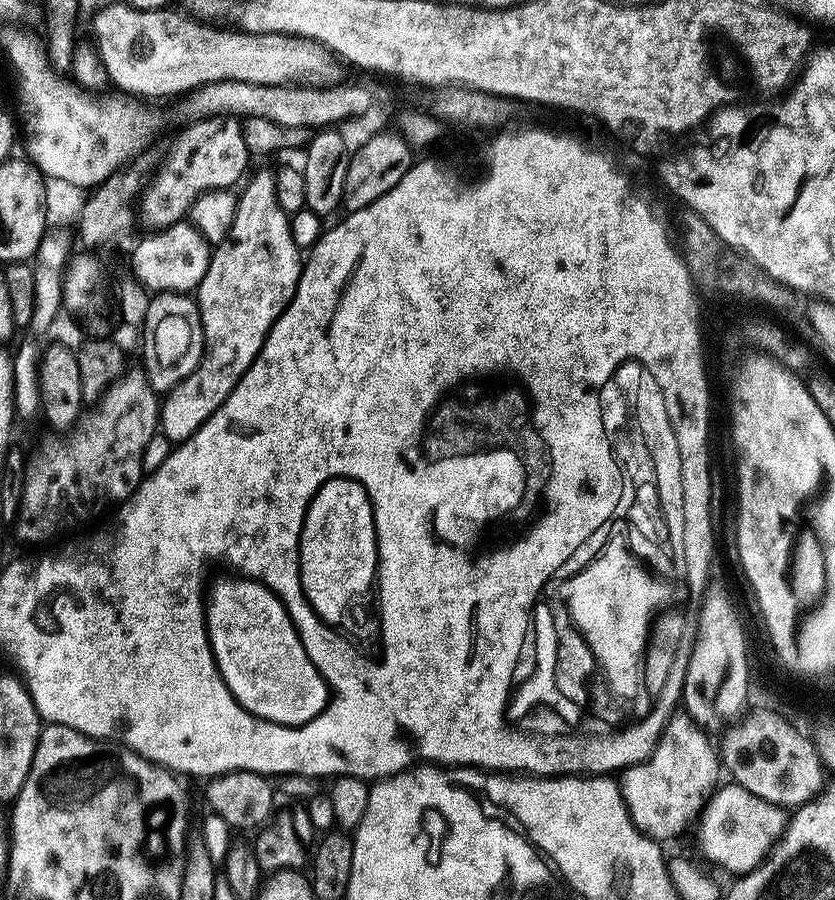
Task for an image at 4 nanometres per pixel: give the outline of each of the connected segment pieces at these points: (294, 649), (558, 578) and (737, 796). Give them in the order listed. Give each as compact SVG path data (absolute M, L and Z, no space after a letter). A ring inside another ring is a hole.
M234 576L210 590L205 605L208 640L235 703L255 716L296 727L322 712L332 692L302 646L288 611L263 583Z
M620 356L620 360L616 360L616 364L612 364L612 372L608 372L608 376L604 376L604 384L600 384L600 396L596 396L596 416L600 416L600 420L608 420L608 428L600 428L600 432L604 432L604 444L608 444L608 468L612 468L612 464L616 464L616 504L612 504L612 512L608 512L608 516L604 516L604 520L600 520L600 524L596 524L596 528L592 528L592 532L588 532L588 536L584 536L584 540L580 540L580 544L576 544L576 546L594 546L594 548L600 550L598 554L602 554L602 556L592 564L592 568L588 568L588 570L584 568L582 572L578 572L578 578L574 578L574 574L566 574L566 578L562 578L564 566L572 566L574 568L574 548L572 548L572 552L568 552L568 556L564 556L564 560L560 560L560 564L556 564L556 568L552 568L552 572L548 572L548 576L544 576L544 580L540 580L540 588L548 588L550 582L556 582L554 602L560 602L562 606L570 608L572 616L580 624L580 630L582 630L582 634L586 638L586 646L590 646L590 650L594 650L596 658L606 666L606 670L610 672L612 680L626 680L626 694L634 696L636 712L644 712L644 708L653 707L653 703L648 701L648 696L644 696L644 688L640 688L640 659L644 657L650 643L648 627L651 626L652 619L663 608L672 608L675 604L682 603L684 599L689 599L686 554L682 550L677 551L678 536L675 532L668 532L668 520L620 520L620 516L624 516L624 512L628 512L628 504L632 504L632 500L644 500L644 496L648 496L648 500L656 500L656 488L668 488L668 484L656 484L656 468L664 468L664 464L668 464L668 456L660 456L660 452L672 452L672 448L676 448L676 452L680 452L680 420L676 420L676 416L672 416L672 408L668 408L668 392L664 392L664 384L660 384L660 376L656 376L656 372L652 372L652 364L648 364L648 360L644 360L644 356ZM624 536L626 538L662 538L660 542L666 542L666 550L670 550L673 553L677 551L674 559L678 562L678 566L670 566L662 576L634 576L632 586L628 586L626 548L624 548L624 542L620 542L620 540L624 540Z
M732 782L729 785L729 788L717 787L714 795L705 803L702 809L702 819L699 821L699 824L701 823L700 836L704 839L705 854L714 863L724 864L724 868L728 872L736 872L732 874L743 874L749 872L751 868L756 868L772 845L776 843L785 827L786 816L775 804L768 804L762 798L752 796L739 784Z

